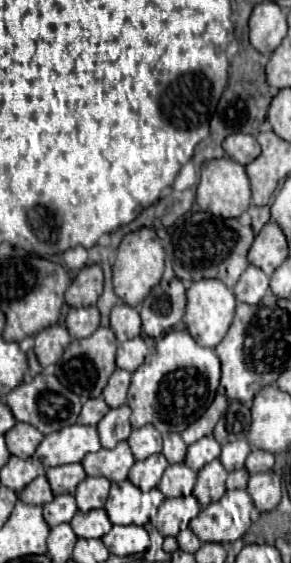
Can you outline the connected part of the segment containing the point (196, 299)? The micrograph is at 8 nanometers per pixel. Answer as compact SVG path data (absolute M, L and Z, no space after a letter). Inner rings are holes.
M195 281L187 291L187 311L183 317L189 335L203 347L215 347L229 330L239 303L223 281Z

